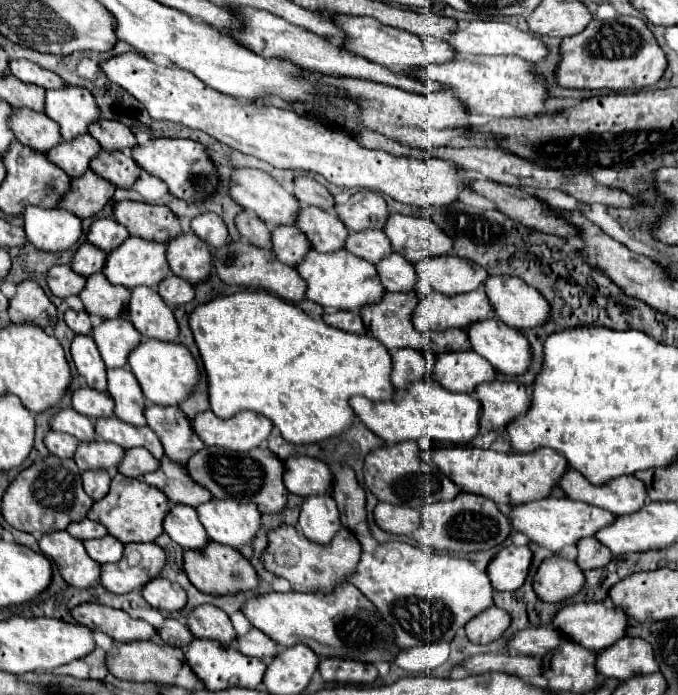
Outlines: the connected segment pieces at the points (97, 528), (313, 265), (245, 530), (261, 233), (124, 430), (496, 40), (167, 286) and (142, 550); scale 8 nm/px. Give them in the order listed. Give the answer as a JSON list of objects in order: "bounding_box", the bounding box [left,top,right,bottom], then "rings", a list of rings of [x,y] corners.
[{"bounding_box":[66,518,108,542],"rings":[[[84,518],[82,522],[70,524],[66,530],[68,530],[74,538],[78,538],[78,540],[82,540],[82,542],[84,542],[84,540],[90,540],[90,538],[100,538],[100,536],[106,536],[106,534],[108,534],[102,524],[98,524],[98,522],[94,522],[94,520],[88,520],[88,518]]]},{"bounding_box":[296,250,386,312],"rings":[[[312,250],[312,252],[308,252],[304,264],[296,266],[296,270],[308,284],[308,290],[306,290],[308,300],[312,300],[324,308],[360,312],[364,306],[378,304],[386,292],[378,278],[376,266],[352,256],[348,250],[330,252],[330,254],[320,254],[320,252]]]},{"bounding_box":[196,500,262,550],"rings":[[[210,500],[196,508],[202,526],[212,542],[240,550],[262,530],[262,512],[256,504],[240,504],[232,500]]]},{"bounding_box":[236,212,272,248],"rings":[[[242,212],[240,216],[236,216],[236,226],[238,226],[240,234],[250,244],[254,244],[258,248],[270,248],[272,246],[272,230],[266,226],[266,222],[262,222],[252,212]]]},{"bounding_box":[94,416,164,460],"rings":[[[116,416],[96,420],[94,426],[96,426],[96,436],[100,436],[106,442],[114,442],[114,444],[126,448],[126,450],[136,448],[136,446],[144,446],[158,460],[164,456],[162,442],[158,440],[158,436],[148,426],[144,426],[144,428],[130,426],[130,424],[122,422],[122,420],[118,420]]]},{"bounding_box":[446,20,548,62],"rings":[[[458,20],[452,34],[446,38],[446,42],[454,48],[458,54],[494,54],[494,56],[520,56],[528,62],[540,62],[548,50],[544,42],[534,36],[532,32],[522,32],[514,28],[508,22],[496,22],[496,20]]]},{"bounding_box":[158,274,194,308],"rings":[[[170,274],[168,278],[164,278],[160,282],[158,294],[170,308],[176,308],[176,306],[182,306],[182,304],[188,304],[194,300],[194,286],[188,284],[186,280],[180,280],[178,276]]]},{"bounding_box":[100,544,166,594],"rings":[[[126,544],[120,562],[104,564],[100,574],[100,584],[114,594],[142,592],[142,588],[160,576],[166,566],[166,552],[150,544]]]}]

